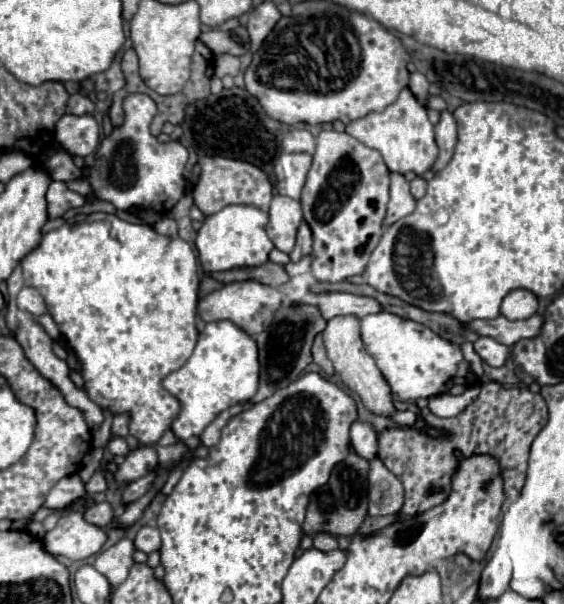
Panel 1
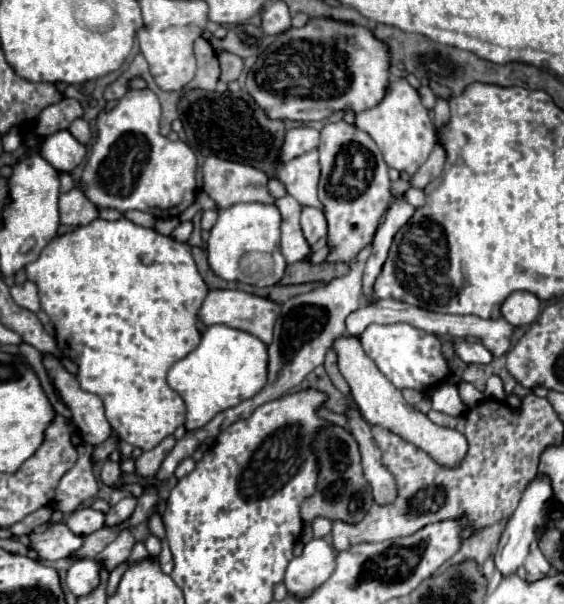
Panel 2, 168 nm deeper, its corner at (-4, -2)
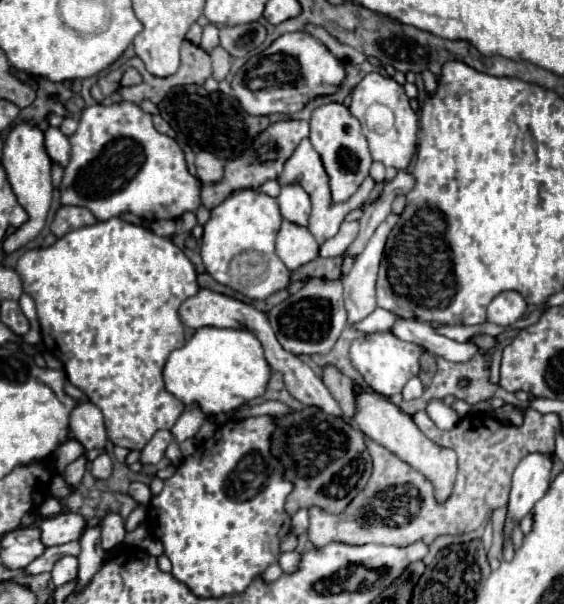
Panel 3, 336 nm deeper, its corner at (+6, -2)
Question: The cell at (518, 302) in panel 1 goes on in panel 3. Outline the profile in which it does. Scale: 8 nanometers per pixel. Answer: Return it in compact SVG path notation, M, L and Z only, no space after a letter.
M504 291L488 305L488 321L500 327L514 325L526 313L526 301L518 291Z

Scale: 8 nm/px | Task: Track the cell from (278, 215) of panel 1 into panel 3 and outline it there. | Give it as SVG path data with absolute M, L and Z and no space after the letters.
M282 221L282 227L276 239L276 253L290 271L296 271L304 263L316 259L318 251L320 251L320 245L316 243L308 227Z

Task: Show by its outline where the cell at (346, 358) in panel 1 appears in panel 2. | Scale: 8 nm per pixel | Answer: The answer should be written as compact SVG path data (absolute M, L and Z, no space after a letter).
M342 335L334 341L334 351L338 355L338 367L340 373L344 375L344 379L350 385L350 395L356 401L356 405L362 411L362 417L370 423L370 425L380 425L390 429L392 433L400 435L402 439L414 443L418 449L426 451L436 463L444 465L444 467L456 467L462 457L468 451L468 443L466 437L460 431L454 431L450 427L442 427L432 423L424 413L420 413L418 409L414 409L412 405L408 405L400 393L400 389L396 389L386 375L382 375L382 371L378 371L376 363L362 351L362 343L358 337L352 335Z

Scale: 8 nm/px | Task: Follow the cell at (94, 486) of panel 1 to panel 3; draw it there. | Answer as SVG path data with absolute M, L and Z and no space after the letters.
M106 453L98 455L98 457L92 461L90 471L92 471L92 475L94 475L96 479L108 479L108 477L112 475L112 459L110 459Z

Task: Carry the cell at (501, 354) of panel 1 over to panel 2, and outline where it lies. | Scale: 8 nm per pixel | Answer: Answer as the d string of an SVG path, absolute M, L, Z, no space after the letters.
M452 339L454 343L454 349L458 353L458 357L466 363L490 363L494 359L494 355L482 345L482 343L470 343L470 341L464 341L464 339Z

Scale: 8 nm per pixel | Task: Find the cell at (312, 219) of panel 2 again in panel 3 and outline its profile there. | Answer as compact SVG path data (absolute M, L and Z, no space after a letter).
M296 183L282 185L280 195L278 195L278 205L280 205L280 213L284 219L296 225L308 225L310 197L300 185Z

